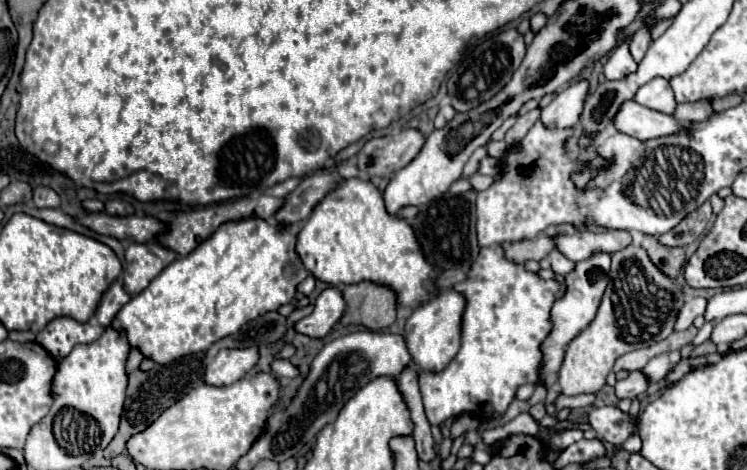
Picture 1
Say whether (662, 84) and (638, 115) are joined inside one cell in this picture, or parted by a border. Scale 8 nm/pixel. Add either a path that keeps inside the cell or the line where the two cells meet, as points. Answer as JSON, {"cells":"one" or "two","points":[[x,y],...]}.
{"cells":"two","points":[[635,100],[639,105],[644,105],[649,107],[649,109],[669,115],[673,114]]}

